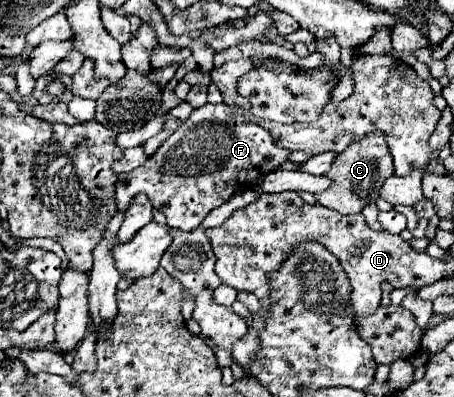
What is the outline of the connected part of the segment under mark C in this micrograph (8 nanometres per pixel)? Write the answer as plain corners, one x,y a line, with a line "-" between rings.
372,131
364,139
350,143
348,149
336,155
332,167
326,171
326,177
332,181
324,193
316,193
316,203
328,209
334,209
342,215
360,213
368,203
374,203
380,197
380,187
384,179
394,173
394,163
390,149
386,145
382,131

